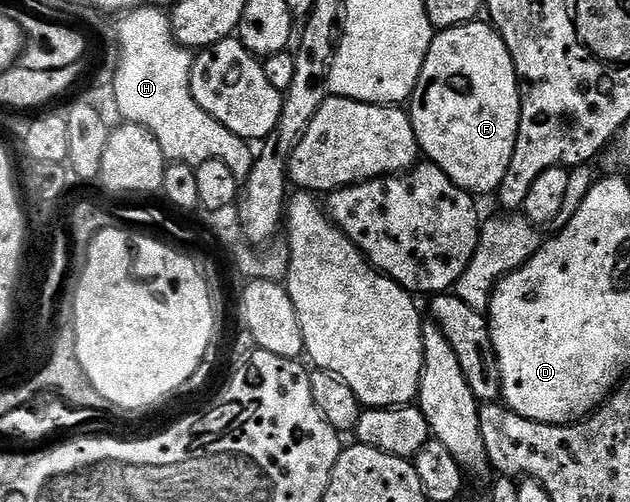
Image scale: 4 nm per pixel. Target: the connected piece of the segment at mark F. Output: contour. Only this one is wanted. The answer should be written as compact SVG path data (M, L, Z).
M476 19L436 32L409 102L417 143L422 156L430 164L441 167L441 171L445 171L445 175L449 175L449 179L453 179L453 183L466 193L494 194L501 179L505 179L505 171L509 171L509 159L513 159L522 106L515 64L509 55L509 47L505 47L505 39L495 30L494 25Z

